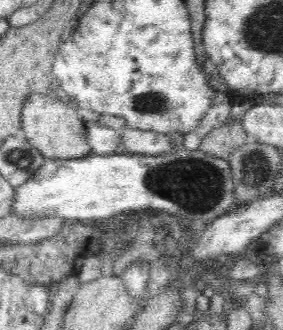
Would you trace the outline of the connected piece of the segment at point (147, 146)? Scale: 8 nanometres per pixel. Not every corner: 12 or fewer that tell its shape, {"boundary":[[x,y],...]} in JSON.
{"boundary":[[120,130],[119,151],[158,155],[170,152],[168,134],[154,130]]}

